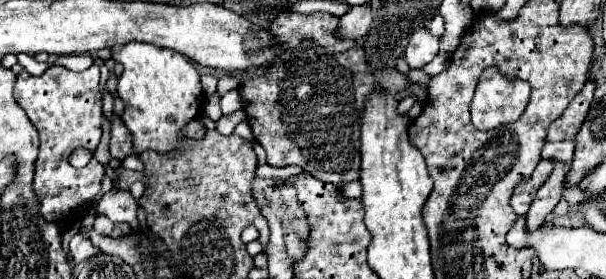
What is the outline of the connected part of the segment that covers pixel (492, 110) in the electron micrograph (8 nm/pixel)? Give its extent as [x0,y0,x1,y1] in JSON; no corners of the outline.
[472,69,530,131]

